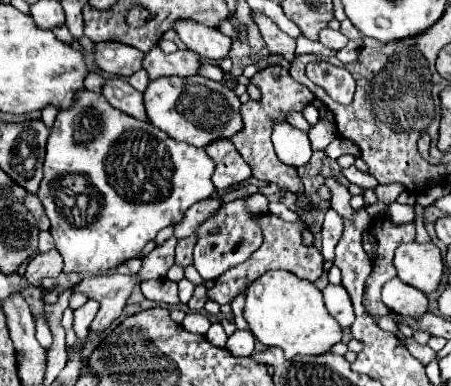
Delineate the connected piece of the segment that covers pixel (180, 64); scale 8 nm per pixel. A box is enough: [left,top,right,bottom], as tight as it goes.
[144,46,202,80]

